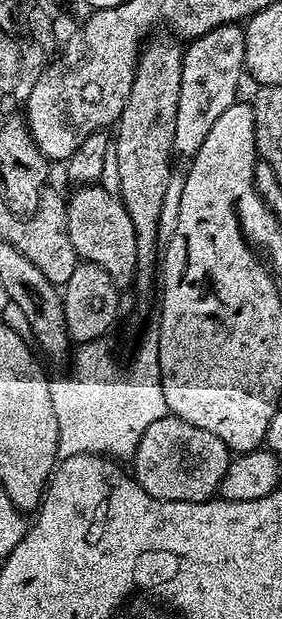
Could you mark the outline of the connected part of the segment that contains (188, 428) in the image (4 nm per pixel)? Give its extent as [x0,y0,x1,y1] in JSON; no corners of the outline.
[133,416,232,502]

